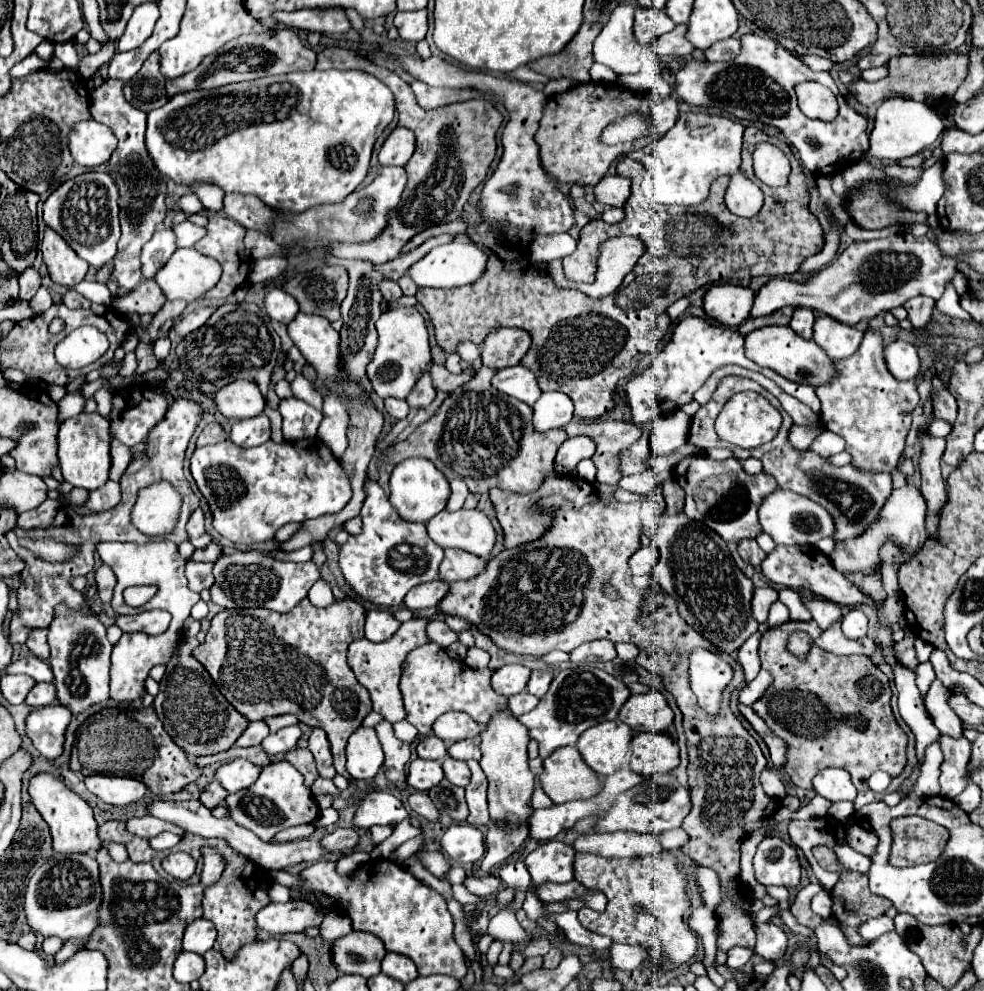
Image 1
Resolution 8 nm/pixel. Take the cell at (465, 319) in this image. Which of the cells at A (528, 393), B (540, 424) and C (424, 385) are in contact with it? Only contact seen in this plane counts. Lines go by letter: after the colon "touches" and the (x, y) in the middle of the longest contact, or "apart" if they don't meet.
A: touches (533, 375)
B: touches (564, 394)
C: apart

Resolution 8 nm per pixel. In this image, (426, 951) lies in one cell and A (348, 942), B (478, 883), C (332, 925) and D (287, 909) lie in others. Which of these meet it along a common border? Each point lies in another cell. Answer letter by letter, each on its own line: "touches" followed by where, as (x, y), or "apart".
A: touches (373, 934)
B: apart
C: touches (348, 918)
D: touches (298, 899)

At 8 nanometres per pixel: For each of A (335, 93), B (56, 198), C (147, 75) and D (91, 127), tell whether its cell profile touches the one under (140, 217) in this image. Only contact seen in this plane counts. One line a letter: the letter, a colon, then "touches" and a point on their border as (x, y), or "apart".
A: touches (148, 150)
B: touches (119, 213)
C: touches (130, 103)
D: touches (112, 132)

